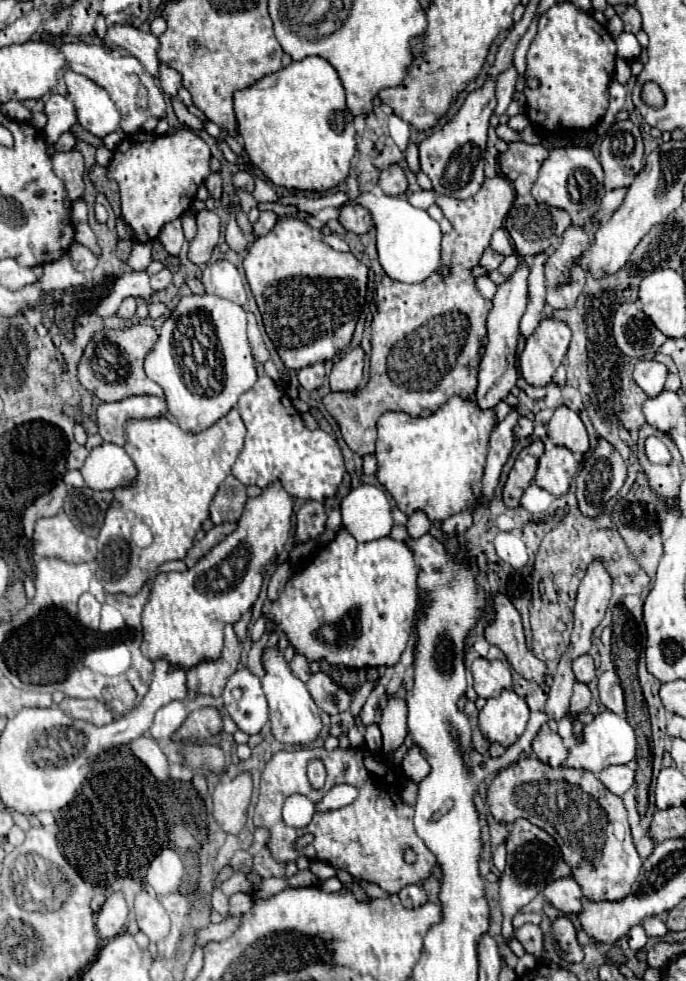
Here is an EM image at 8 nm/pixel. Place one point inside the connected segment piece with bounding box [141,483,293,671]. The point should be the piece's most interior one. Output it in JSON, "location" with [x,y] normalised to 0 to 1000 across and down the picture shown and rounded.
{"location":[265,632]}

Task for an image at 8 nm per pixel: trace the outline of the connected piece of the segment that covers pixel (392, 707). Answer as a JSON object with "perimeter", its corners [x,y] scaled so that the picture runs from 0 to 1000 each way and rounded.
{"perimeter":[[[582,706],[570,708],[555,735],[552,735],[552,743],[558,747],[558,766],[561,768],[573,768],[576,764],[582,764],[587,759],[587,753],[593,749],[593,715],[590,710],[585,710]]]}

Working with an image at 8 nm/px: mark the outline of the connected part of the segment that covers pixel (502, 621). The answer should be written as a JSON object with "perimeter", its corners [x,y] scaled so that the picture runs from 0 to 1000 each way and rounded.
{"perimeter":[[[719,602],[716,607],[722,629],[707,637],[707,651],[736,666],[739,674],[757,688],[789,698],[794,694],[797,680],[768,660],[757,623],[730,604]]]}

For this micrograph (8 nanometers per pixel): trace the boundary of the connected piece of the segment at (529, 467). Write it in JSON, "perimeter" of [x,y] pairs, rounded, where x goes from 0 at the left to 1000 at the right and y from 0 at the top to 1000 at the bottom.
{"perimeter":[[[777,450],[768,458],[762,458],[742,482],[742,488],[733,496],[733,511],[739,517],[751,519],[759,515],[759,507],[765,503],[765,498],[774,494],[774,490],[780,488],[783,482],[783,474],[786,474],[786,464],[792,462],[792,452],[780,454],[789,450]]]}

